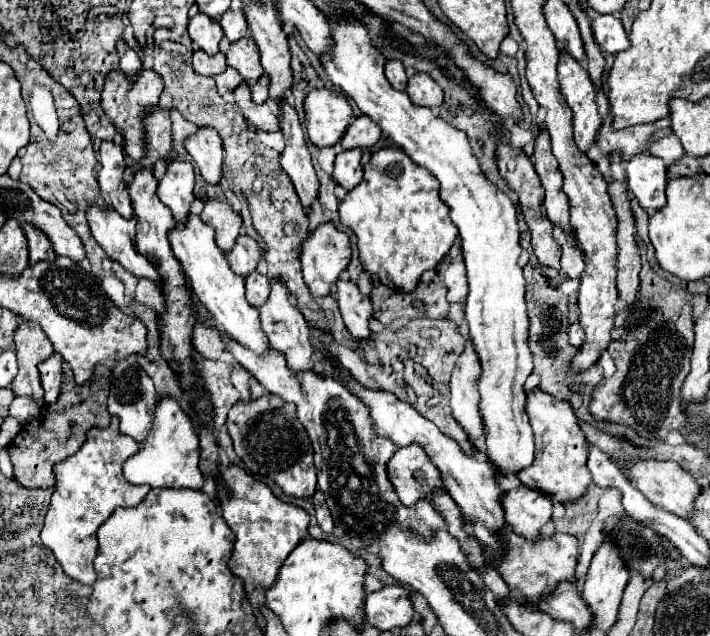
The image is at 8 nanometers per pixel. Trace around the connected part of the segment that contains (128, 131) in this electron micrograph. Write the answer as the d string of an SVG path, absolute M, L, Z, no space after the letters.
M113 70L113 74L109 74L109 78L105 78L105 86L103 86L103 94L101 94L101 106L103 106L105 114L113 120L117 130L125 134L125 152L133 160L141 160L141 156L143 156L141 114L145 108L151 108L159 102L161 90L163 90L161 76L153 70L141 70L141 74L137 74L137 78L129 78L129 76L121 74L121 70Z

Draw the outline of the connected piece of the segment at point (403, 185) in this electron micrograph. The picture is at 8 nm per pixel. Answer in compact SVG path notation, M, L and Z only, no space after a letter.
M401 148L377 150L369 164L365 164L365 180L361 150L345 150L335 158L333 180L351 190L339 204L339 218L357 236L363 268L377 276L381 284L411 292L421 274L435 268L447 256L457 238L457 226L449 218L449 208L439 198L439 182L429 170L407 158Z

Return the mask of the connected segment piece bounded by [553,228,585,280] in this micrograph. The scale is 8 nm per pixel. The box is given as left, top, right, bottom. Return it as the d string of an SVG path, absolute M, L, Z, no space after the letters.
M555 228L555 230L553 230L553 238L555 238L555 242L561 246L561 250L563 250L561 270L563 270L569 278L579 280L581 274L583 274L583 270L585 270L585 262L583 262L583 258L581 258L581 252L579 252L577 246L575 246L575 238L569 236L569 234L565 234L561 228Z

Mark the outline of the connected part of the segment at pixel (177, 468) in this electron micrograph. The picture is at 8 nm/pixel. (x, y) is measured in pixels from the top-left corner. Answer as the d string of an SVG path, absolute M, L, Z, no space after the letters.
M163 396L157 400L157 410L153 416L153 426L149 430L149 438L141 442L137 454L125 460L123 476L131 484L149 484L153 488L191 488L201 490L205 476L199 470L199 434L193 426L189 414L179 406L179 402L171 396Z

